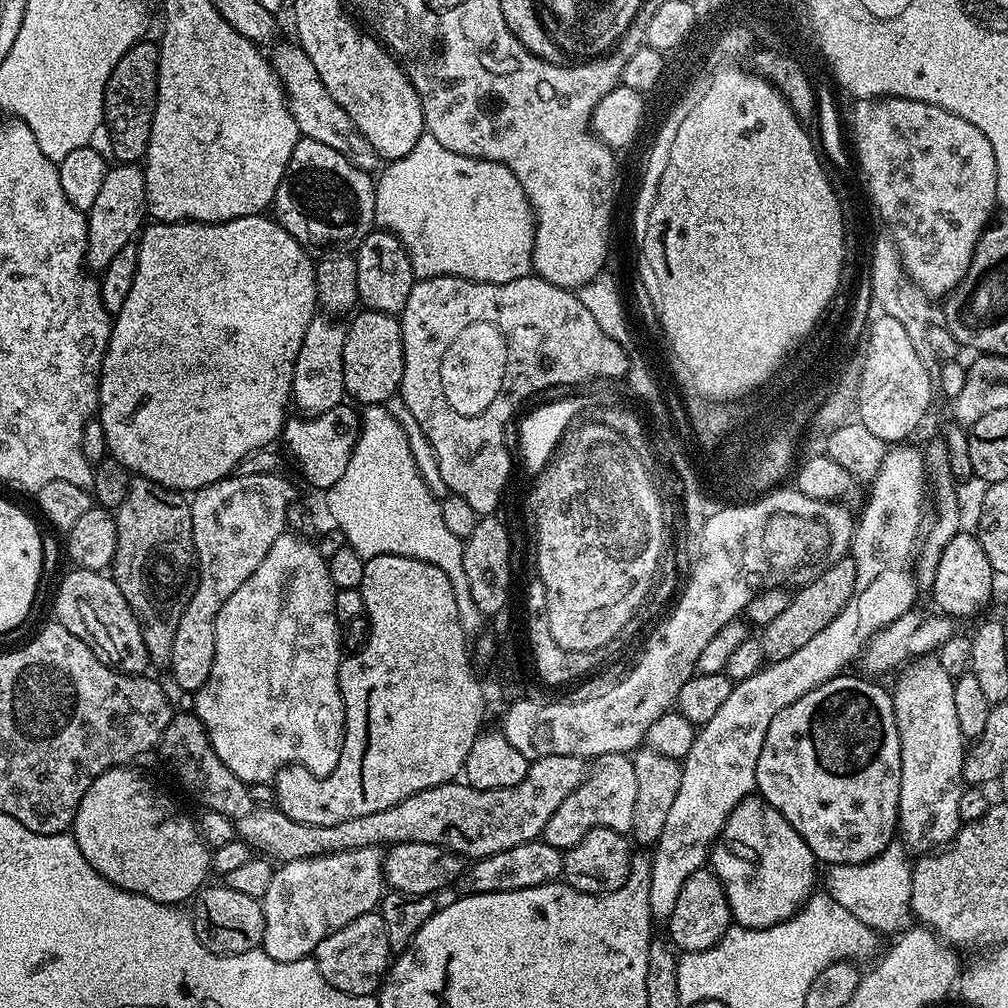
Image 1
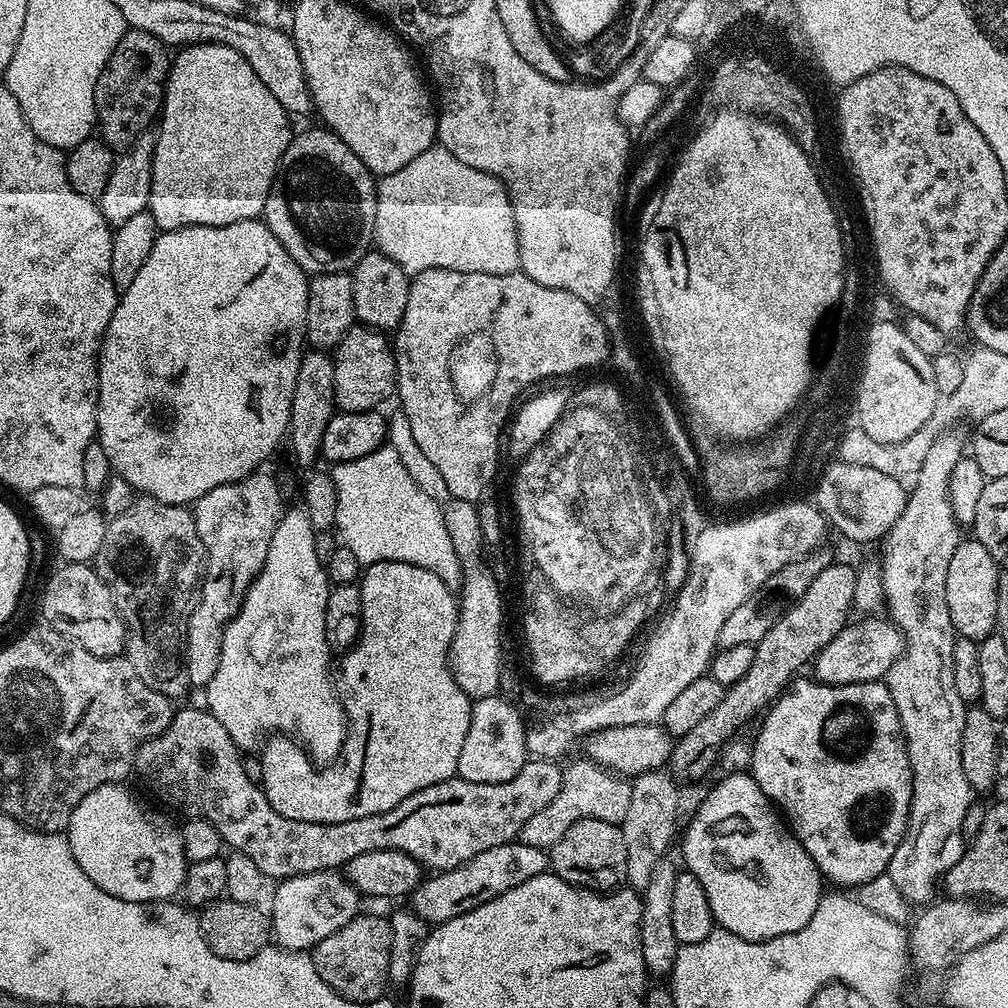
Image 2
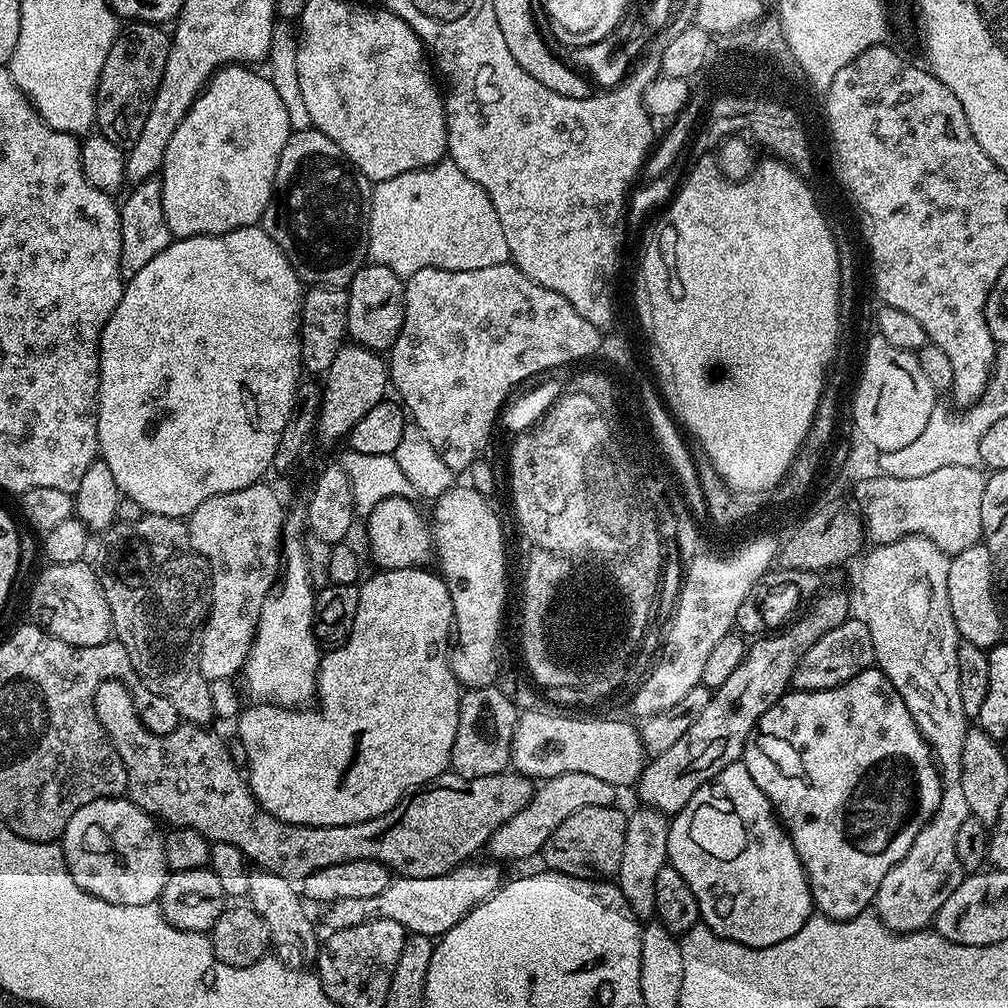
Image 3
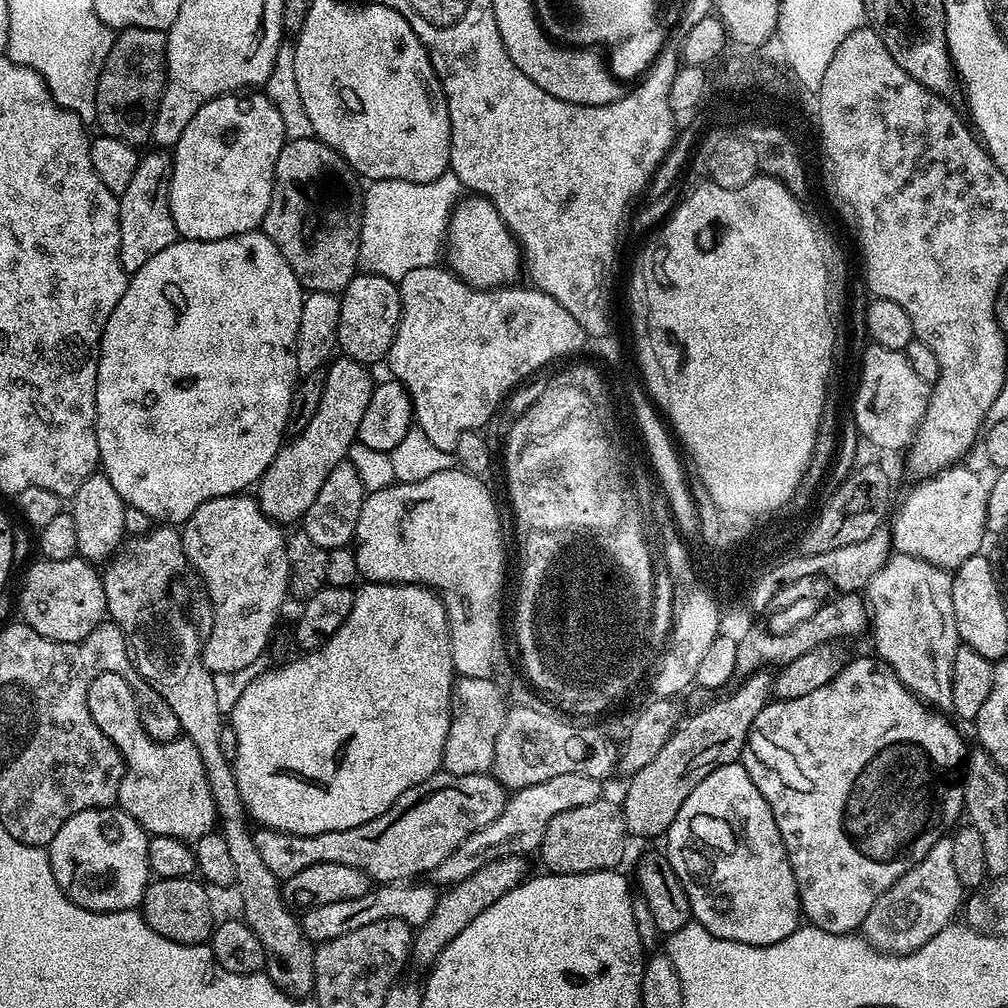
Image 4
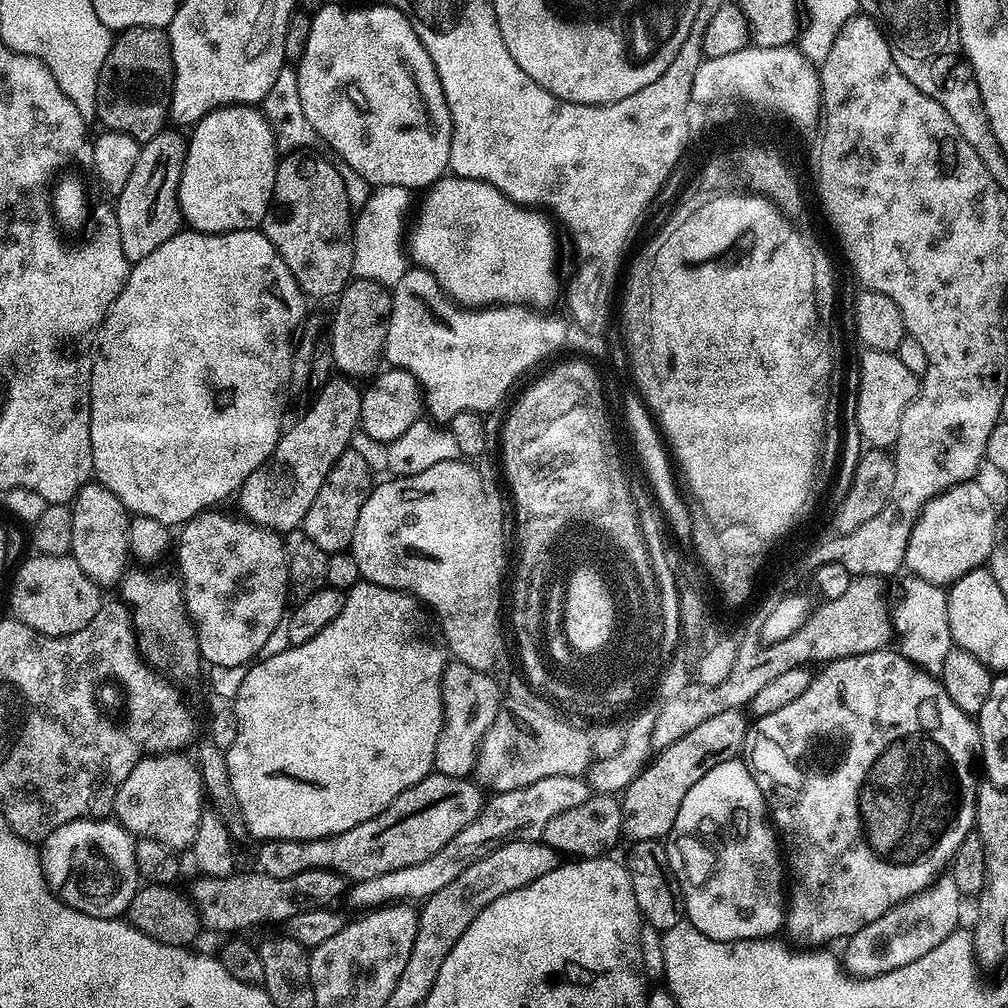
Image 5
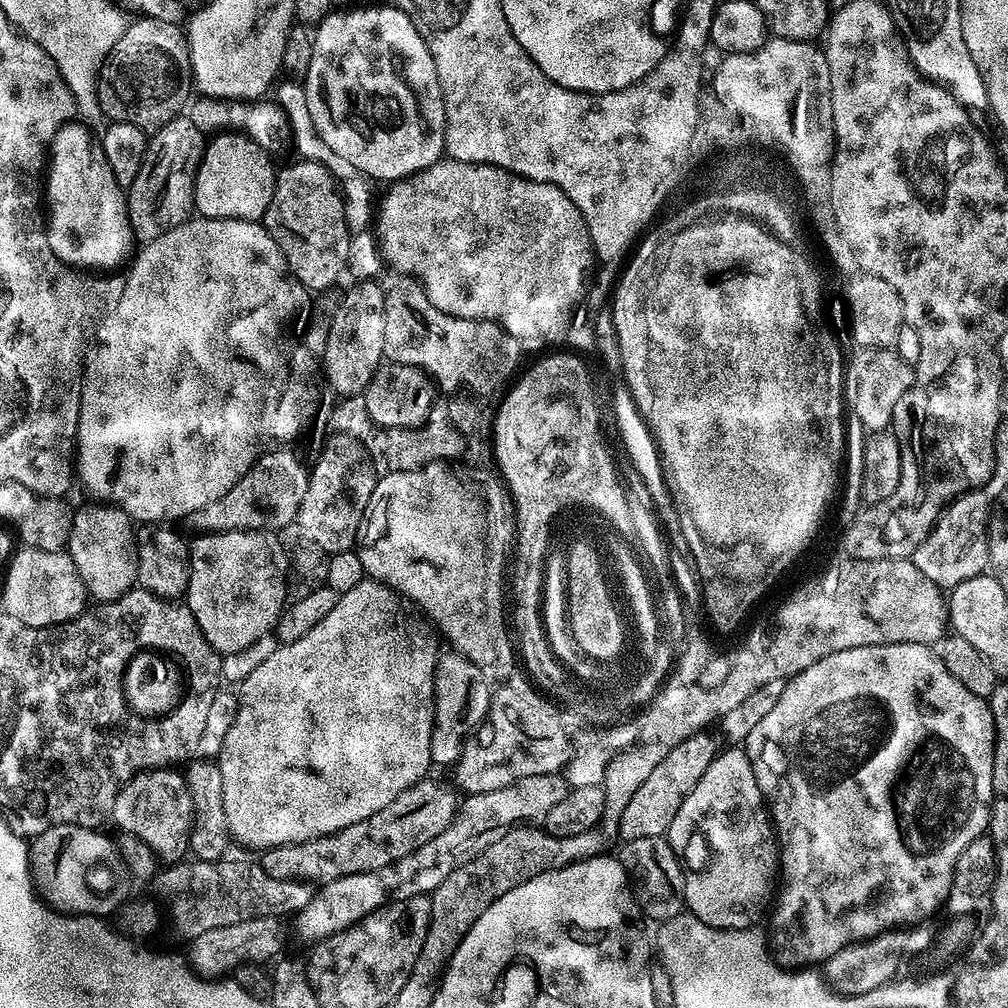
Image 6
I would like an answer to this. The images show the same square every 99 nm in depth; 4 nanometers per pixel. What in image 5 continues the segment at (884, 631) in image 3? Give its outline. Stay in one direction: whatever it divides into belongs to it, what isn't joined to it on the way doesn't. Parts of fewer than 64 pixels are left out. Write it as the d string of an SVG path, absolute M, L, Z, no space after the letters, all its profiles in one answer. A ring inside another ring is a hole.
M909 579L904 588L904 598L895 604L892 617L898 635L898 651L913 664L919 665L925 672L939 674L946 654L954 647L948 621L948 597L939 584L925 580ZM950 874L941 875L919 896L911 896L895 904L886 910L886 914L882 914L882 918L874 918L870 926L862 926L862 930L847 937L843 945L843 971L849 976L865 980L898 970L898 966L906 966L922 958L922 954L930 954L938 942L946 942L946 938L950 938L950 934L961 927L960 903L962 897L958 886L954 886L954 878Z

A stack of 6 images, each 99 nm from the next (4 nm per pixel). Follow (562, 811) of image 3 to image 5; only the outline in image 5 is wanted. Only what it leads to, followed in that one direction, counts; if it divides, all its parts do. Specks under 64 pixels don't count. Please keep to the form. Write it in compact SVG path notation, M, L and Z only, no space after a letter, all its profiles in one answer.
M551 776L538 778L538 782L530 782L530 786L522 786L518 790L506 790L489 795L485 799L478 818L470 822L470 826L458 833L438 854L426 858L426 862L418 862L414 866L406 866L402 870L394 870L386 874L378 874L369 880L355 881L347 889L346 900L349 900L356 910L373 910L383 908L393 902L423 902L434 895L442 886L454 882L466 866L473 864L478 857L484 855L493 846L517 835L519 828L529 824L536 830L543 829L550 818L562 814L562 810L571 810L573 806L582 806L590 795L590 785L587 779L579 776Z

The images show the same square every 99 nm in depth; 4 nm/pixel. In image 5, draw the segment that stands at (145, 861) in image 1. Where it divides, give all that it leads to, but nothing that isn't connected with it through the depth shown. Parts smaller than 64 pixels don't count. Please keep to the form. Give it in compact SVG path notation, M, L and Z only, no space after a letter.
M112 818L103 820L75 820L58 826L39 845L40 865L48 888L67 908L90 914L94 918L120 918L127 913L136 897L138 873L135 858L137 841L131 832L126 831L119 822Z

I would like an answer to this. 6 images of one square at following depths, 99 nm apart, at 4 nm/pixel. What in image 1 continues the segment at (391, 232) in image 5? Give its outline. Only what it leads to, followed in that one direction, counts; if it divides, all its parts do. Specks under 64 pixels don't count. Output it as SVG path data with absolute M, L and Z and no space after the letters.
M425 134L418 138L418 142L414 142L414 150L410 150L410 154L391 161L387 167L379 173L379 176L381 175L380 180L378 176L375 181L376 224L381 229L394 233L404 243L412 263L413 277L460 276L463 280L477 280L483 284L501 284L502 282L514 282L533 271L532 247L536 233L536 218L532 214L532 208L528 205L528 199L518 182L518 178L505 164L499 164L493 160L479 160L473 156L463 156L454 150L448 150L446 146L442 146L442 142L438 142L438 138Z

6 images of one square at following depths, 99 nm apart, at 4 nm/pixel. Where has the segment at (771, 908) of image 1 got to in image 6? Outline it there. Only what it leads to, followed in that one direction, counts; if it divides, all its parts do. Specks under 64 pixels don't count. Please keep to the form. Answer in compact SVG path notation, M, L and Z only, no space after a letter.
M740 746L725 749L717 751L698 786L678 806L666 839L684 870L687 911L711 928L750 928L773 899L778 845L747 752Z

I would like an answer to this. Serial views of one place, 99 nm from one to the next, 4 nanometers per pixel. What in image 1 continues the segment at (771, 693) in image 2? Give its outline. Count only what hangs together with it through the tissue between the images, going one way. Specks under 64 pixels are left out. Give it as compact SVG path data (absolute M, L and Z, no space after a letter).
M845 558L834 566L830 566L830 570L826 570L818 578L814 578L814 582L803 585L793 595L790 606L786 606L786 610L782 610L782 614L778 614L774 622L763 625L762 632L764 633L759 639L764 647L765 661L790 658L790 654L794 654L801 646L806 646L806 642L810 642L814 634L826 630L826 626L830 626L830 622L834 622L838 614L842 614L846 602L850 602L857 578L858 570L854 562L851 558Z

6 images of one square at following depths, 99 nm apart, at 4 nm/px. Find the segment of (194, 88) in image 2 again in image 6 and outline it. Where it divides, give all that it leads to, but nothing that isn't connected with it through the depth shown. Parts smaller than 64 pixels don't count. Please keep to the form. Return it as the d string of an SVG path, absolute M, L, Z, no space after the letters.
M236 132L213 135L204 145L204 157L196 171L194 208L210 220L263 221L274 194L277 169L272 168L269 153Z

